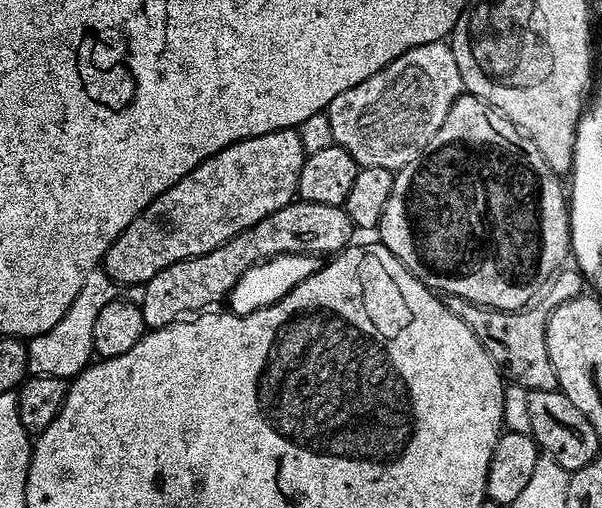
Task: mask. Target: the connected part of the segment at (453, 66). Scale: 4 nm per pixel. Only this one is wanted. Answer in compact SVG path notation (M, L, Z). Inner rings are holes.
M447 41L417 45L401 57L397 57L388 67L373 73L361 85L337 93L328 105L326 115L333 129L335 143L357 160L360 167L380 167L396 172L400 167L409 165L433 141L433 133L441 129L449 109L457 96L464 94L461 69L457 69L457 57L453 57L451 44Z

